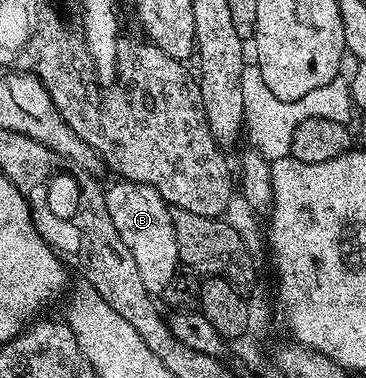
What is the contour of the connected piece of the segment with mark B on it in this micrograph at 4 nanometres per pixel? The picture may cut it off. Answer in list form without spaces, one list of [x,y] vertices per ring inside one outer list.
[[[113,182],[117,183],[105,187],[107,213],[111,213],[111,221],[115,221],[115,229],[119,229],[123,245],[131,249],[131,257],[135,257],[135,265],[139,265],[139,277],[143,277],[143,285],[147,285],[149,294],[154,297],[164,296],[171,277],[175,277],[179,269],[179,245],[175,245],[171,208],[151,185]]]

